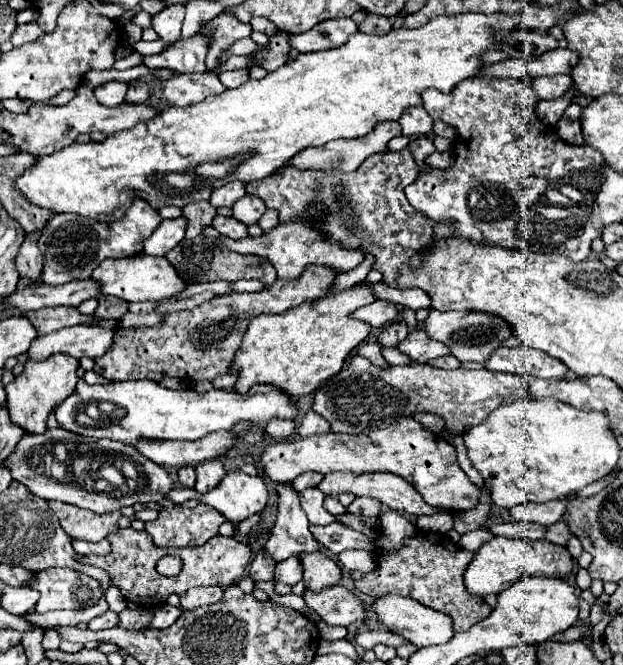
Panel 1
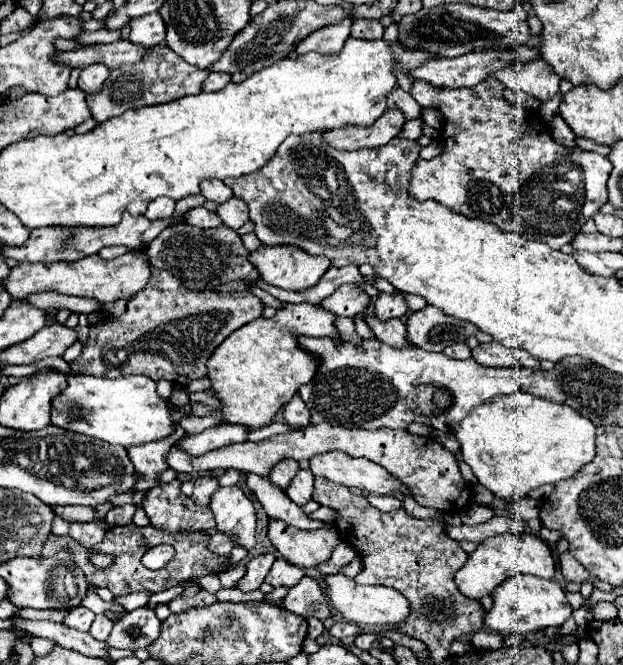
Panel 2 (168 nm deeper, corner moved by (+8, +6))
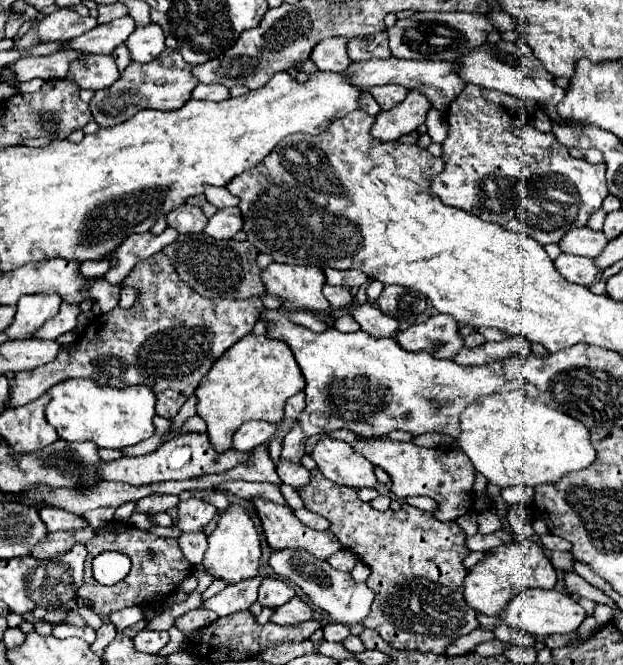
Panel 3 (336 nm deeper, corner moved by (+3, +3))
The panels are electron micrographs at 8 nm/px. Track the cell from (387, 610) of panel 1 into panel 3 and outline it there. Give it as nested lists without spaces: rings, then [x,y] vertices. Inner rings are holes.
[[[291,550],[273,552],[269,564],[281,578],[299,586],[311,598],[313,604],[325,610],[339,624],[347,624],[347,626],[361,624],[371,612],[375,592],[367,584],[355,582],[347,572],[333,570],[325,560],[317,560],[315,556],[309,556],[309,552],[291,552]]]

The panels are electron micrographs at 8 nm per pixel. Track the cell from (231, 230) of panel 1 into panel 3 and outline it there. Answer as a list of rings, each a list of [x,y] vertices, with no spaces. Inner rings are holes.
[[[183,204],[167,214],[167,222],[171,228],[175,228],[177,232],[183,232],[183,234],[201,232],[207,226],[207,216],[203,214],[201,208]]]

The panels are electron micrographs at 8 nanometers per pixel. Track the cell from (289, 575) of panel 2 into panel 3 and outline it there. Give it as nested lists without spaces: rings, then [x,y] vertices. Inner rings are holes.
[[[265,578],[261,588],[259,588],[257,602],[261,606],[277,608],[277,606],[289,602],[293,596],[295,596],[295,590],[285,580],[281,580],[281,578]]]

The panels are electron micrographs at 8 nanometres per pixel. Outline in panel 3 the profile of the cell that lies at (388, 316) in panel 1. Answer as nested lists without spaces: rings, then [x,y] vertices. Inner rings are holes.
[[[325,284],[323,294],[329,300],[329,304],[331,304],[333,310],[341,310],[343,306],[349,306],[353,302],[353,296],[351,296],[351,288],[349,286],[327,286]]]

